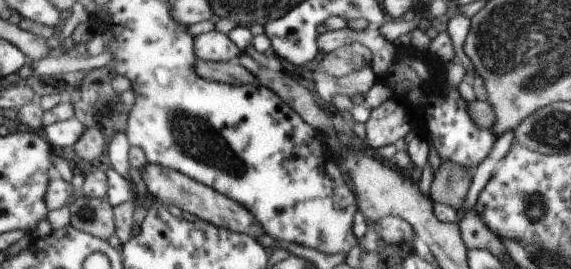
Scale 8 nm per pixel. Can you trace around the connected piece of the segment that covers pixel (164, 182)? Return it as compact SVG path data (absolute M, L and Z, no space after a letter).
M148 163L140 170L142 181L146 183L147 191L158 198L161 203L173 205L181 211L193 213L197 218L209 221L221 228L226 228L235 232L245 233L253 238L259 235L265 235L263 224L257 220L257 217L248 208L245 208L240 202L221 194L218 190L205 186L197 179L191 178L175 169L170 169L159 164Z

